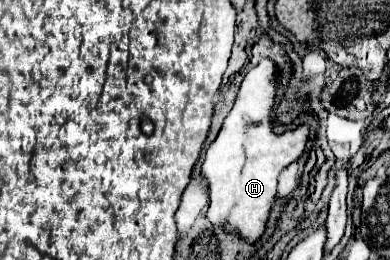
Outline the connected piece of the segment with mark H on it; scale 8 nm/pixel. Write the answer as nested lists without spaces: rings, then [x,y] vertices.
[[[263,59],[245,75],[237,101],[203,161],[203,179],[209,185],[211,197],[207,217],[215,219],[215,223],[219,223],[225,231],[237,231],[249,243],[255,243],[265,231],[265,223],[277,195],[277,175],[303,155],[309,139],[309,129],[305,125],[287,129],[285,133],[275,133],[271,107],[277,85],[277,71],[271,59]]]

